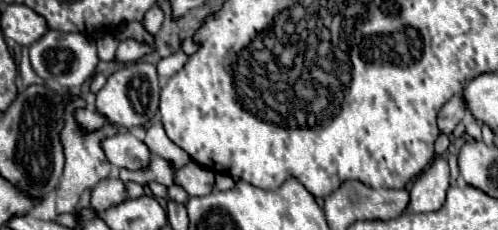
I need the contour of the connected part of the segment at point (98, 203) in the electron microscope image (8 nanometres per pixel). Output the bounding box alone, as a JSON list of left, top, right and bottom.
[91,179,127,211]

